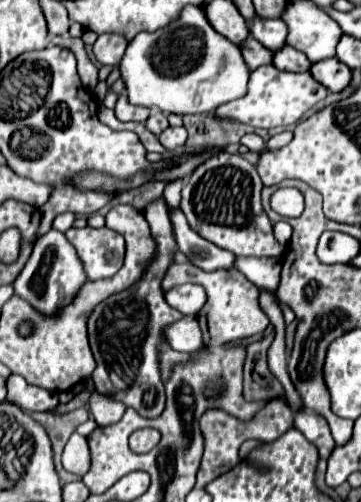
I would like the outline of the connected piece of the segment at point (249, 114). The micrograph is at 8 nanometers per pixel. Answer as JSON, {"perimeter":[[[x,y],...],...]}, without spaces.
{"perimeter":[[[262,65],[250,73],[248,81],[248,93],[240,99],[228,101],[216,109],[220,117],[232,117],[246,125],[260,127],[260,129],[274,129],[274,127],[290,127],[300,121],[300,117],[318,101],[326,97],[328,89],[312,79],[308,71],[304,73],[290,73],[280,71],[272,65]]]}

